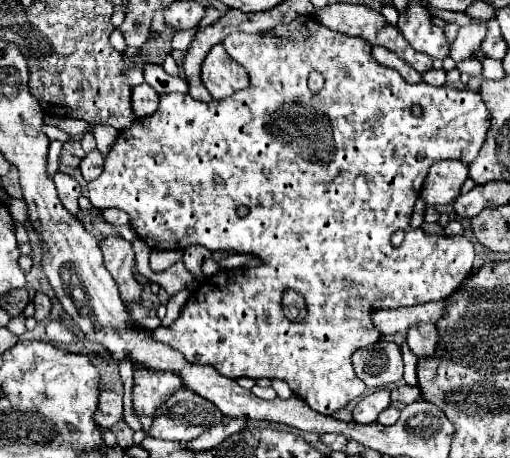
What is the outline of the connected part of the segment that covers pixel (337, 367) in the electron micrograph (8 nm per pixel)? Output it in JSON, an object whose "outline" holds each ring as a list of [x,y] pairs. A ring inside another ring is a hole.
{"outline":[[[295,17],[295,21],[287,25],[279,25],[275,29],[263,31],[263,33],[231,33],[231,37],[225,37],[223,47],[227,53],[241,63],[249,73],[249,87],[233,93],[227,99],[221,101],[197,101],[187,93],[169,93],[161,95],[159,109],[145,119],[139,119],[137,125],[125,129],[119,133],[111,153],[105,159],[103,173],[91,181],[87,187],[89,201],[95,209],[103,211],[107,207],[117,207],[129,215],[129,225],[135,229],[139,239],[143,239],[151,249],[173,249],[183,251],[189,245],[201,245],[209,251],[231,251],[231,253],[255,253],[261,263],[253,263],[251,267],[237,267],[237,269],[225,269],[215,273],[213,277],[205,279],[203,285],[191,293],[189,301],[181,309],[181,315],[175,323],[167,327],[159,327],[153,333],[153,339],[171,345],[173,349],[181,351],[189,361],[195,361],[199,365],[213,365],[221,375],[229,379],[239,377],[251,377],[251,379],[283,379],[289,383],[291,391],[301,397],[313,411],[323,415],[333,415],[337,409],[345,407],[347,403],[359,399],[365,391],[365,383],[355,375],[351,369],[351,355],[365,345],[373,345],[379,341],[381,333],[373,327],[371,311],[375,309],[397,309],[397,307],[409,307],[429,301],[441,301],[447,299],[451,293],[455,293],[461,287],[465,278],[472,272],[475,259],[474,245],[465,237],[433,237],[423,233],[421,229],[413,229],[409,225],[411,219],[411,202],[415,202],[418,193],[423,187],[423,181],[429,173],[429,167],[435,161],[443,159],[455,159],[469,165],[481,145],[485,143],[485,135],[489,131],[489,111],[485,111],[485,103],[479,97],[477,91],[469,89],[453,89],[453,87],[433,87],[425,81],[421,83],[407,83],[395,69],[383,67],[375,61],[371,55],[371,43],[367,43],[361,37],[351,37],[345,33],[337,33],[333,29],[327,29],[321,25],[315,17]],[[311,71],[319,71],[325,75],[325,87],[319,93],[311,93],[307,87],[307,75]],[[419,105],[421,115],[415,117],[411,107]],[[245,205],[249,213],[245,217],[237,215],[237,207]],[[395,231],[405,231],[405,241],[399,247],[391,245],[391,235]],[[285,289],[293,289],[299,295],[305,297],[307,303],[307,315],[303,321],[289,321],[283,313],[281,297]]]}

